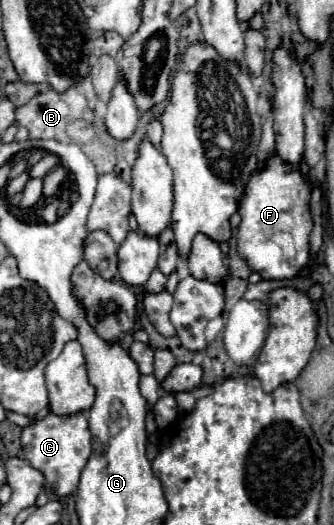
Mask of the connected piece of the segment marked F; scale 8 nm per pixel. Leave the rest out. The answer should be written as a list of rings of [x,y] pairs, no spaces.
[[[278,155],[270,157],[266,161],[266,167],[262,171],[254,171],[246,191],[242,195],[240,201],[240,227],[238,227],[238,251],[240,257],[244,257],[250,265],[252,271],[260,273],[262,279],[292,279],[296,277],[308,263],[308,253],[310,253],[310,231],[312,231],[312,217],[310,217],[310,187],[304,181],[304,177],[300,175],[298,169],[290,167],[288,163],[284,163]]]

